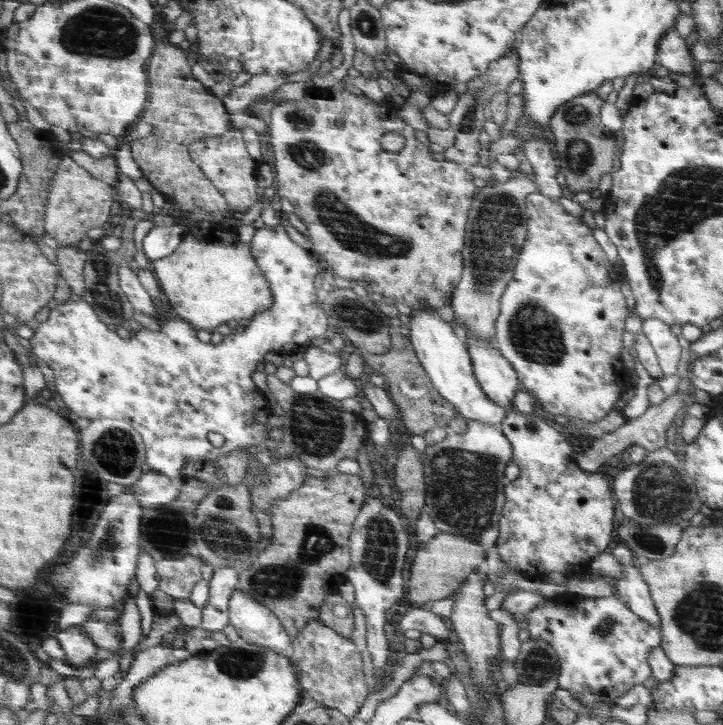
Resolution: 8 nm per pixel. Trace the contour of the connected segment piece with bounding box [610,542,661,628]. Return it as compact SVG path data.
M616 542L610 550L611 555L621 564L622 576L616 582L616 590L631 611L652 626L660 628L661 622L657 607L653 603L649 586L639 571L635 554L622 542Z

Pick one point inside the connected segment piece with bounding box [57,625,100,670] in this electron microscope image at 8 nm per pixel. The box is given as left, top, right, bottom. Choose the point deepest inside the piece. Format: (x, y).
(81, 650)

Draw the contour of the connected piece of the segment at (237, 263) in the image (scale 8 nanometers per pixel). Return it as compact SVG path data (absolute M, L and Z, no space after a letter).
M235 231L225 237L218 235L206 238L185 233L176 250L170 256L152 261L150 270L155 275L166 302L178 313L179 318L197 329L210 332L210 328L218 328L220 324L228 323L228 320L252 318L254 314L273 306L274 294L270 282L256 262L252 247L242 244Z

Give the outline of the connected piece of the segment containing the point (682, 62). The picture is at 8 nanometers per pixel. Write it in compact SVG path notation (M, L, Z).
M670 29L662 38L657 61L660 66L665 66L672 73L688 75L696 70L688 46L676 29Z

